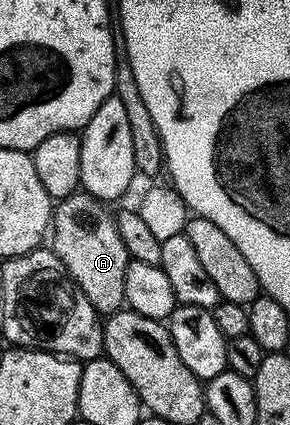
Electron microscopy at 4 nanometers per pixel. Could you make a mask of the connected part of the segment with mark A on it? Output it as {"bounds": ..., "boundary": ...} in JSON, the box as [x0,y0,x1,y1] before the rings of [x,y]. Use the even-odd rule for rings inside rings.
{"bounds":[50,191,130,315],"boundary":[[[83,191],[59,198],[52,214],[50,248],[75,285],[90,299],[101,315],[125,308],[126,267],[130,260],[128,248],[120,234],[115,216],[108,214],[109,206]]]}

